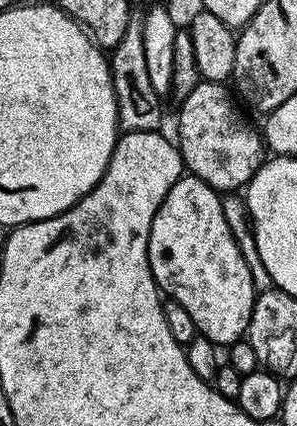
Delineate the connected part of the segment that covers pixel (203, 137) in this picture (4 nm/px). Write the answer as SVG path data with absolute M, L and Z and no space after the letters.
M202 79L198 87L181 100L176 142L189 174L202 179L216 192L234 193L245 188L261 168L266 146L261 132L255 130L229 100L232 93L226 88L221 82Z

